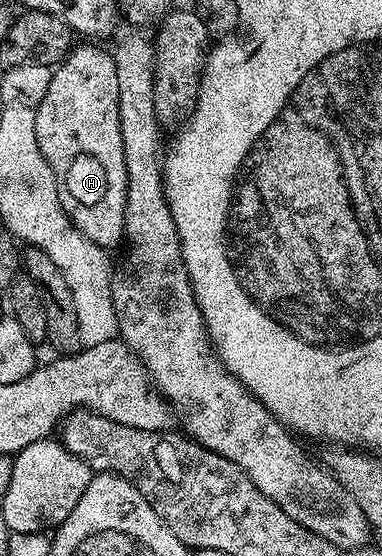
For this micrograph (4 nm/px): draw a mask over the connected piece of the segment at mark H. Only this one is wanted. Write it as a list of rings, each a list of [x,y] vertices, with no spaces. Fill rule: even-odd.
[[[89,44],[93,46],[74,45],[64,62],[60,63],[53,70],[51,84],[47,84],[47,96],[36,106],[37,115],[35,116],[35,136],[39,144],[39,152],[47,160],[47,164],[53,173],[53,179],[57,181],[57,195],[61,201],[61,207],[73,221],[73,225],[87,236],[95,244],[106,248],[112,246],[120,247],[125,237],[125,209],[127,208],[127,160],[123,160],[123,132],[119,132],[119,76],[115,76],[115,60],[108,49],[100,50],[100,45]]]

